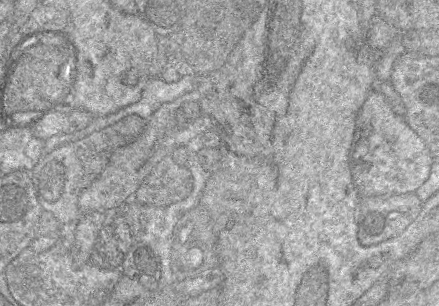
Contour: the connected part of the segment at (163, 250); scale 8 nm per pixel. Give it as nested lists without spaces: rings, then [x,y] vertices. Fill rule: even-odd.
[[[186,146],[188,147],[188,161],[187,168],[190,170],[194,184],[191,193],[183,200],[173,203],[169,206],[159,207],[143,205],[141,214],[142,229],[137,234],[137,242],[143,242],[147,244],[155,253],[160,264],[160,276],[157,284],[156,290],[161,290],[167,286],[173,286],[177,281],[171,270],[170,255],[171,255],[171,245],[172,236],[174,228],[179,221],[179,219],[188,211],[198,206],[200,199],[202,197],[203,190],[205,188],[206,182],[211,176],[211,173],[206,171],[197,156],[198,148],[197,146]]]

